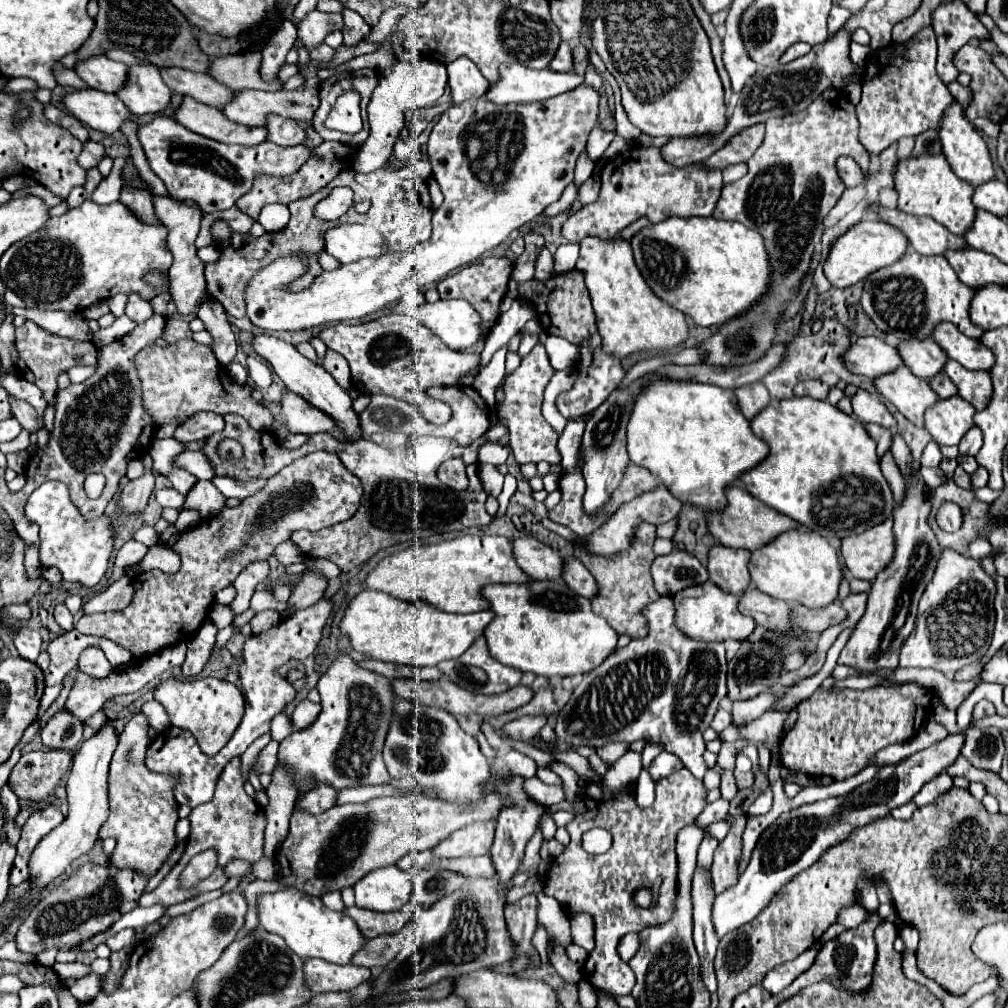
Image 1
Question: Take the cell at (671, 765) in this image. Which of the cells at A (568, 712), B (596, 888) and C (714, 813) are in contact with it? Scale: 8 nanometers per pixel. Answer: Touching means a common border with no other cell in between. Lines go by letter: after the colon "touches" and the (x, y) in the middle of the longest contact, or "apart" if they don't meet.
A: touches (677, 756)
B: touches (669, 774)
C: apart

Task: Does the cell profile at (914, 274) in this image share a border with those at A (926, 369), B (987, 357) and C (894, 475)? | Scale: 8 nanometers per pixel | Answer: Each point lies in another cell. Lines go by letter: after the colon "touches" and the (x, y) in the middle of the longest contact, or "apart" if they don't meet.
A: touches (916, 338)
B: touches (957, 328)
C: apart

